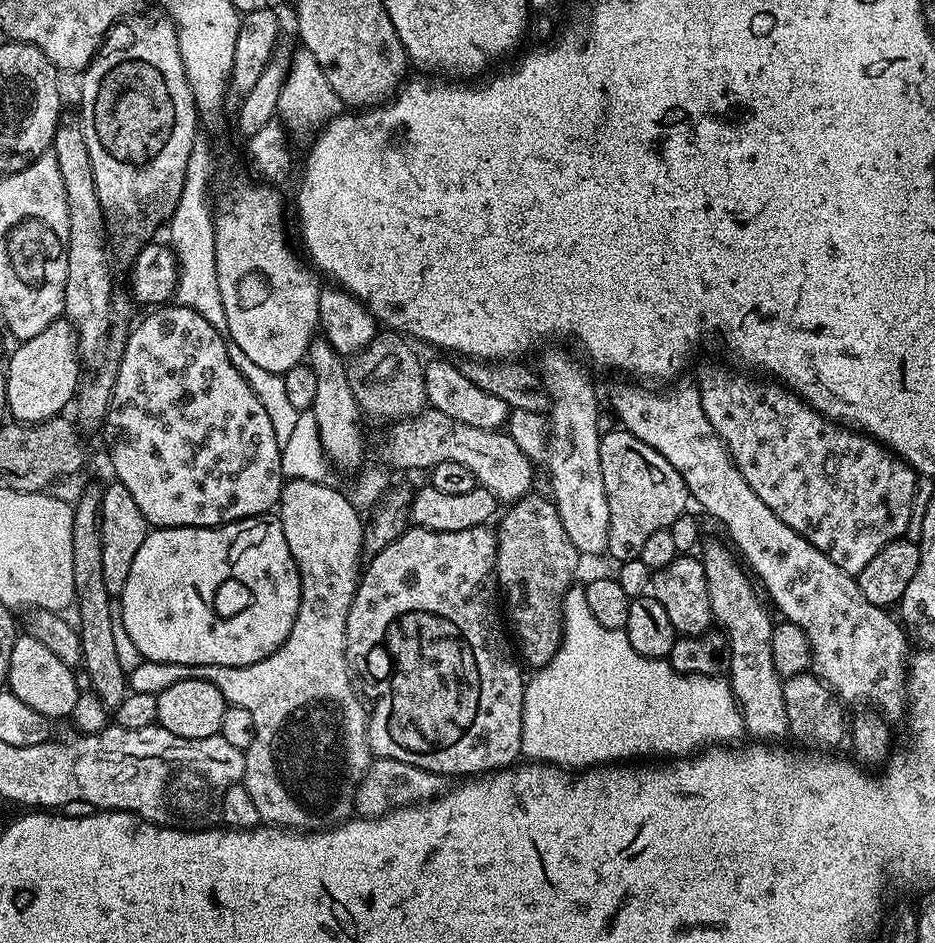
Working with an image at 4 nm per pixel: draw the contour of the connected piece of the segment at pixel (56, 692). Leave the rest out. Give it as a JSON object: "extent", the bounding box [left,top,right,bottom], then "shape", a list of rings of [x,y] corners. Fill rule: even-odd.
{"extent":[6,634,82,722],"shape":[[[20,634],[10,654],[10,674],[6,688],[31,709],[56,722],[59,716],[71,717],[76,711],[76,703],[82,693],[82,688],[76,685],[76,674],[62,662],[62,658],[56,657],[47,646],[42,646],[38,638]]]}

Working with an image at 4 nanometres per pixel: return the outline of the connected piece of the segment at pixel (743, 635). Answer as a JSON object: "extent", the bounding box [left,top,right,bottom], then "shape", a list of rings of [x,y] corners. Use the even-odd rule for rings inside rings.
{"extent":[702,540,789,742],"shape":[[[716,540],[706,544],[703,545],[705,548],[702,559],[706,570],[706,590],[710,590],[710,610],[713,621],[728,637],[726,679],[732,685],[732,693],[740,707],[745,733],[749,737],[752,735],[751,739],[756,742],[783,741],[780,739],[783,736],[787,737],[789,730],[784,701],[784,680],[776,673],[772,657],[773,613],[762,599],[745,565],[734,555],[733,549],[727,543],[719,544]]]}

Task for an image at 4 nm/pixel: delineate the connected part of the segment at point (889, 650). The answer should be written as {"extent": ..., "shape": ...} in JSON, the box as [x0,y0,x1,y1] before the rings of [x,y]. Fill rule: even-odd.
{"extent":[612,382,909,713],"shape":[[[624,382],[612,388],[612,408],[621,420],[623,431],[634,434],[634,438],[642,438],[646,446],[654,446],[678,474],[682,474],[682,482],[686,482],[689,497],[696,500],[728,531],[735,551],[742,557],[743,563],[751,570],[755,579],[766,593],[767,599],[781,612],[783,619],[794,626],[802,626],[812,647],[811,671],[819,676],[836,694],[836,699],[845,705],[871,706],[873,709],[903,713],[908,707],[908,652],[909,637],[899,619],[889,609],[874,606],[862,594],[857,577],[843,572],[822,550],[818,550],[798,530],[786,526],[754,490],[750,490],[750,482],[742,478],[738,466],[732,461],[728,447],[722,438],[710,426],[710,418],[706,418],[706,410],[702,410],[700,390],[695,383],[673,383],[665,392],[651,392],[651,387],[641,386],[636,382]]]}

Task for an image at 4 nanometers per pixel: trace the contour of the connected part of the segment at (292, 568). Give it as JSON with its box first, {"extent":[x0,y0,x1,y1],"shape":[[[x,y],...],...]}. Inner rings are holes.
{"extent":[118,515,300,668],"shape":[[[267,515],[247,516],[244,520],[236,520],[233,524],[221,524],[219,528],[152,528],[145,538],[144,545],[134,554],[134,563],[130,565],[130,575],[126,578],[126,586],[118,598],[118,620],[124,623],[124,632],[128,640],[141,653],[145,660],[154,662],[182,662],[183,664],[217,664],[220,668],[234,666],[250,666],[254,662],[262,662],[262,658],[270,658],[282,642],[290,634],[294,622],[298,618],[300,605],[300,575],[296,569],[294,558],[288,549],[286,534],[282,530],[279,519]]]}

